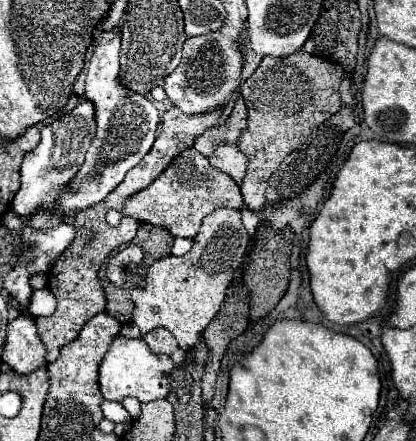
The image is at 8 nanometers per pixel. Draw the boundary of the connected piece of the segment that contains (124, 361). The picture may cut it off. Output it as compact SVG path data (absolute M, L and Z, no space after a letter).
M115 336L111 348L107 350L101 366L99 366L99 386L105 400L121 402L125 396L133 396L139 402L153 402L167 398L171 390L171 372L175 364L167 354L153 354L143 338L125 338Z

